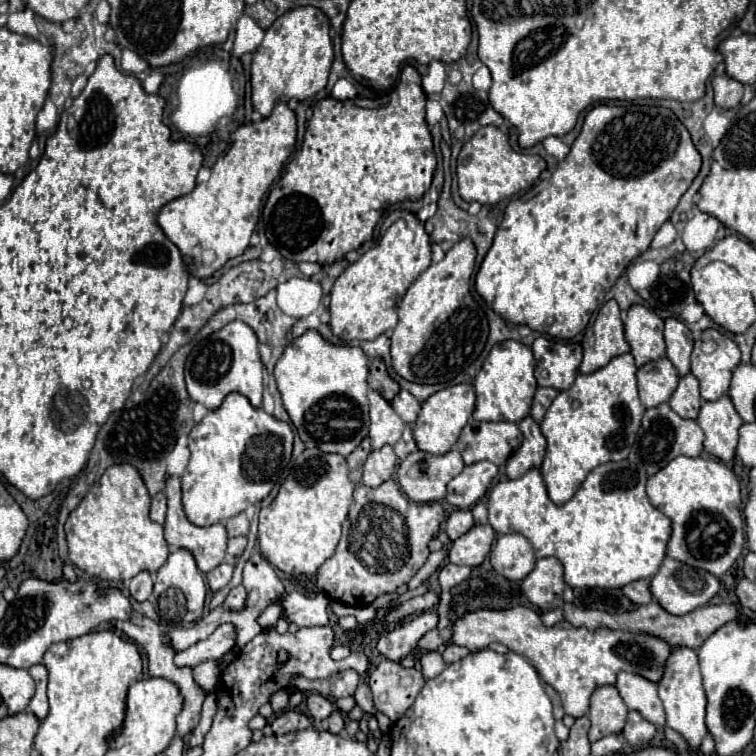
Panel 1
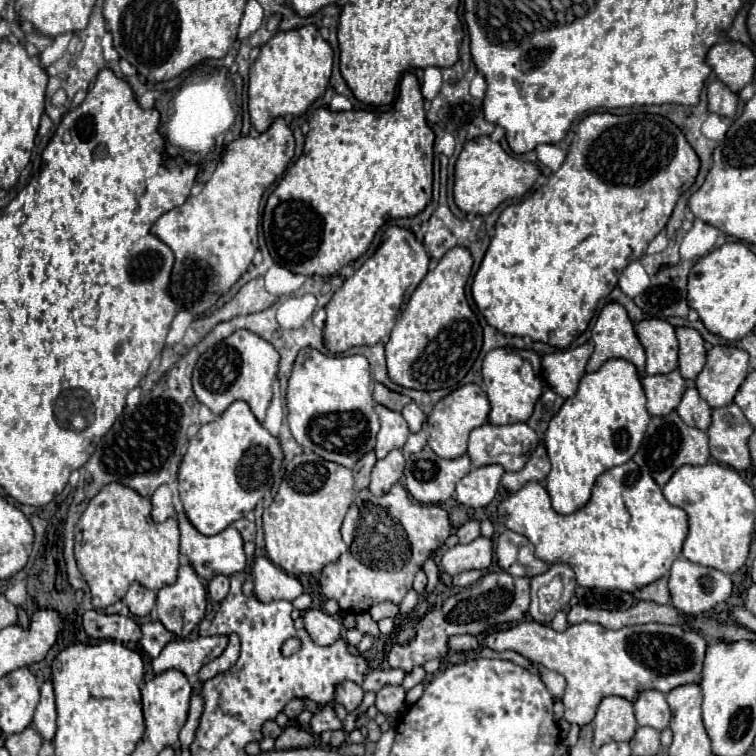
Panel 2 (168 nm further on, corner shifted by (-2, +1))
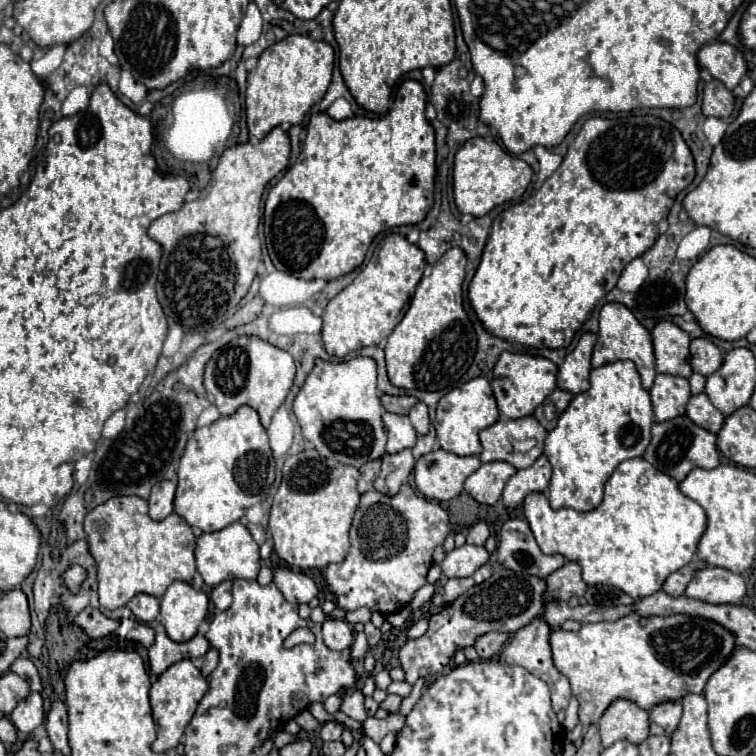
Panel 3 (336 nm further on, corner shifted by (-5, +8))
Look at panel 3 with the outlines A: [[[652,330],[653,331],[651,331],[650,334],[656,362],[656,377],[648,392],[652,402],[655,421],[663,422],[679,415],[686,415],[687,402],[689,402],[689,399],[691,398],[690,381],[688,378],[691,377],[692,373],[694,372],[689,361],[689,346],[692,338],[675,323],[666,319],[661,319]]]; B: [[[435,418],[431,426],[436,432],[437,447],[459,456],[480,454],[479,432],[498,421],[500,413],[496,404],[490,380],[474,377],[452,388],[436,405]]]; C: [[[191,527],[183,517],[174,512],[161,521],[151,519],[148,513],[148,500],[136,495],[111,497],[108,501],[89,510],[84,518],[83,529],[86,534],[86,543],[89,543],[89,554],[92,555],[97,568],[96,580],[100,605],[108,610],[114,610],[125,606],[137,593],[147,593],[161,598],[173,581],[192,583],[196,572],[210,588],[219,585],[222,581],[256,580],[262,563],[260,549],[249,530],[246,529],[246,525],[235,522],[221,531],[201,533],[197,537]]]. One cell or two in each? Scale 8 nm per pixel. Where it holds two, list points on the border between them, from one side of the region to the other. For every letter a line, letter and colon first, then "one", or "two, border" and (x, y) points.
A: two, border (656, 374), (678, 374), (687, 378)
B: one
C: two, border (196, 537), (193, 550), (196, 571)

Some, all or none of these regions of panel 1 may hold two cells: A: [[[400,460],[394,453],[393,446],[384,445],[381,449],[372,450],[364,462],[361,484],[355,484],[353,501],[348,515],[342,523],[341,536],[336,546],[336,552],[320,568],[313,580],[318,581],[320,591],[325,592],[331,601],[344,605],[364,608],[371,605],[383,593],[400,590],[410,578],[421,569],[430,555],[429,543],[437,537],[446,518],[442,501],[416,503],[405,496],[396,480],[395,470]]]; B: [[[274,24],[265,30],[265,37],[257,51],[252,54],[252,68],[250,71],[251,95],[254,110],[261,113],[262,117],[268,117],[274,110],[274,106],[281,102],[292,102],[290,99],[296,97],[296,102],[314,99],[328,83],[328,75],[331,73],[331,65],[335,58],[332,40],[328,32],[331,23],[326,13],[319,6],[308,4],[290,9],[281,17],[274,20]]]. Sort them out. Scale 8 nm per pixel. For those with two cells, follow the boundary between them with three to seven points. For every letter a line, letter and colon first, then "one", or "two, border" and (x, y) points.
A: two, border (394, 477), (390, 477), (375, 487), (361, 484)
B: one

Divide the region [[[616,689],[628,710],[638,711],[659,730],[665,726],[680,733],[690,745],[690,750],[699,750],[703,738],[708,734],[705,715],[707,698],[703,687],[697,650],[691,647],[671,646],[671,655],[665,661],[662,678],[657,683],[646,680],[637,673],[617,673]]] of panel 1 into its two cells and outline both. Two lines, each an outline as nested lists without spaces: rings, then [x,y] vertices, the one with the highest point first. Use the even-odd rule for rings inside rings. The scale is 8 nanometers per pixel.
[[[671,646],[671,655],[665,661],[662,678],[657,684],[657,692],[665,711],[665,726],[680,733],[689,743],[690,750],[699,750],[703,738],[709,731],[705,722],[707,698],[697,650],[691,647]]]
[[[622,671],[617,673],[616,689],[628,710],[638,711],[659,730],[665,727],[665,711],[657,692],[657,683],[646,680],[637,673]]]

